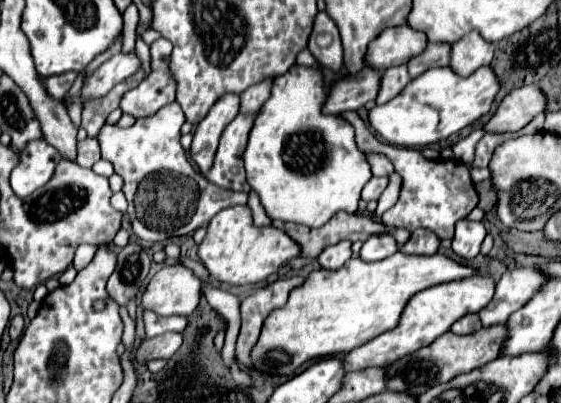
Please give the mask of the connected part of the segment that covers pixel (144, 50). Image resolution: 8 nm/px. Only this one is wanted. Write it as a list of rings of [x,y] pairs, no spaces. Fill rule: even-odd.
[[[137,37],[137,55],[141,59],[143,69],[145,71],[145,78],[148,77],[148,75],[151,72],[150,68],[150,46],[141,39],[141,37]],[[145,67],[149,67],[149,71],[145,69]]]

